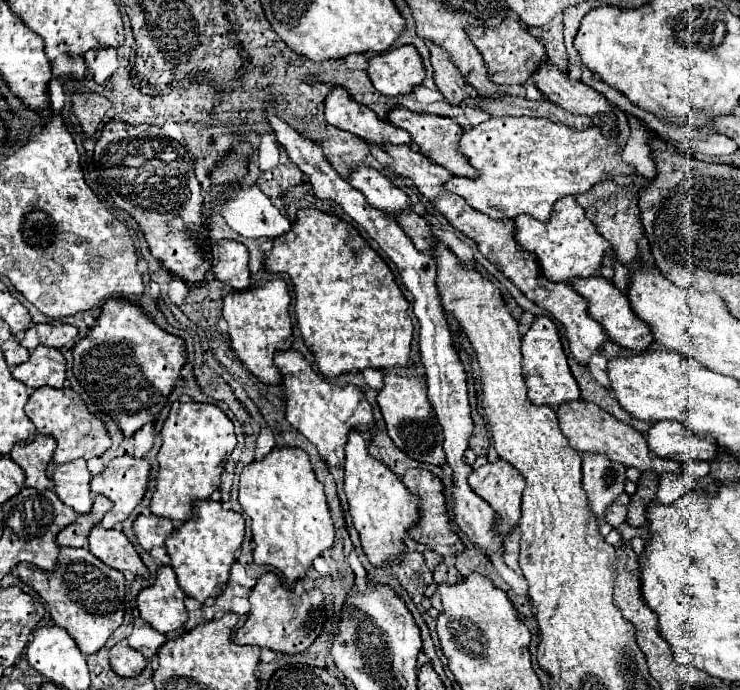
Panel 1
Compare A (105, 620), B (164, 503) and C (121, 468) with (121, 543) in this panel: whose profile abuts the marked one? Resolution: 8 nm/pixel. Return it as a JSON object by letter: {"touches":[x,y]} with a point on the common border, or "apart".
{"A":{"touches":[102,561]},"B":"apart","C":{"touches":[109,528]}}

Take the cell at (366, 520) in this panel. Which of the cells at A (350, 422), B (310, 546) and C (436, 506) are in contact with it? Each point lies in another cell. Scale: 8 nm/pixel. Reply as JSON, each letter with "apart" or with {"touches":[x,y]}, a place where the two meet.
{"A":{"touches":[347,442]},"B":"apart","C":{"touches":[418,502]}}

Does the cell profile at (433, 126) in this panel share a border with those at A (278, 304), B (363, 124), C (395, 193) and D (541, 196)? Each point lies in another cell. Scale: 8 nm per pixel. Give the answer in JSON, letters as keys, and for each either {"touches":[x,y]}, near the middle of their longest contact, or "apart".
{"A":"apart","B":{"touches":[402,129]},"C":"apart","D":{"touches":[466,160]}}

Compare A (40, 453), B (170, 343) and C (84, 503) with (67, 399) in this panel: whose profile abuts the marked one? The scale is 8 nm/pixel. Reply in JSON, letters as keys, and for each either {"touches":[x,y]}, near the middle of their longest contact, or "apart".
{"A":{"touches":[53,439]},"B":{"touches":[87,405]},"C":{"touches":[69,461]}}

